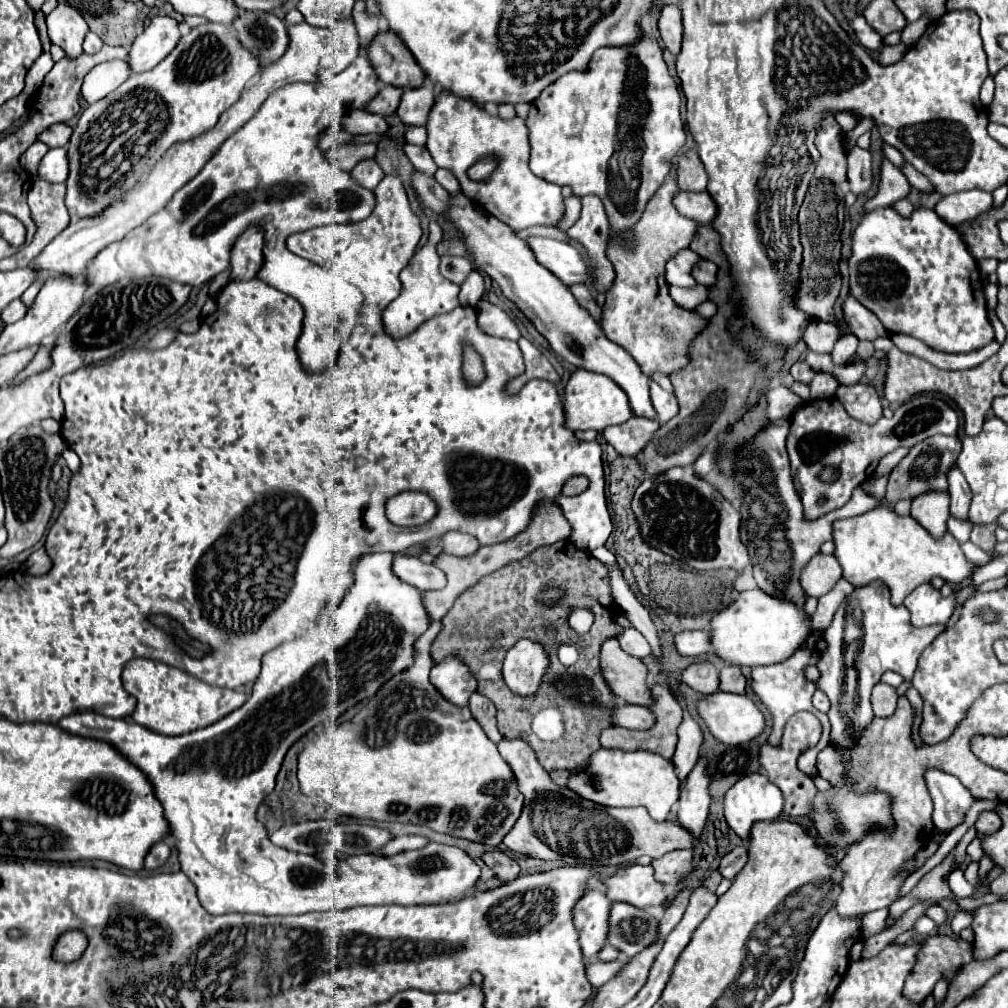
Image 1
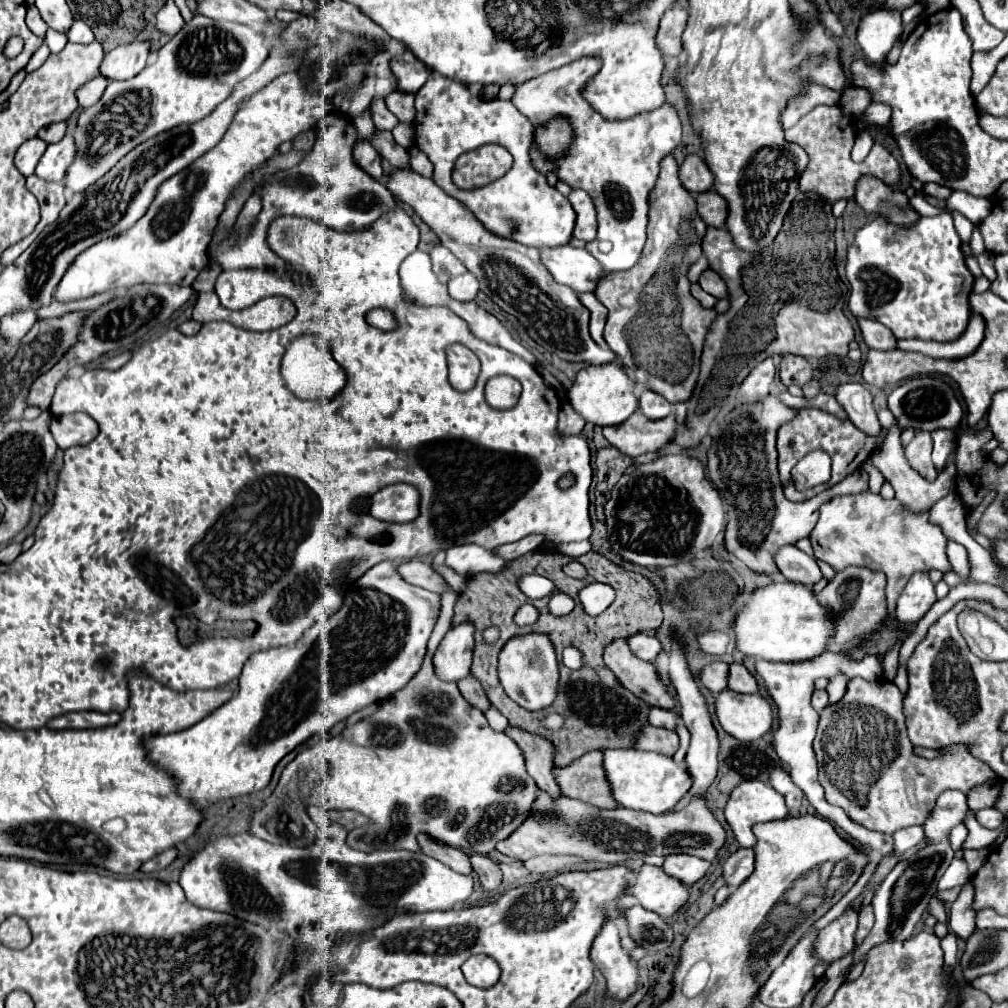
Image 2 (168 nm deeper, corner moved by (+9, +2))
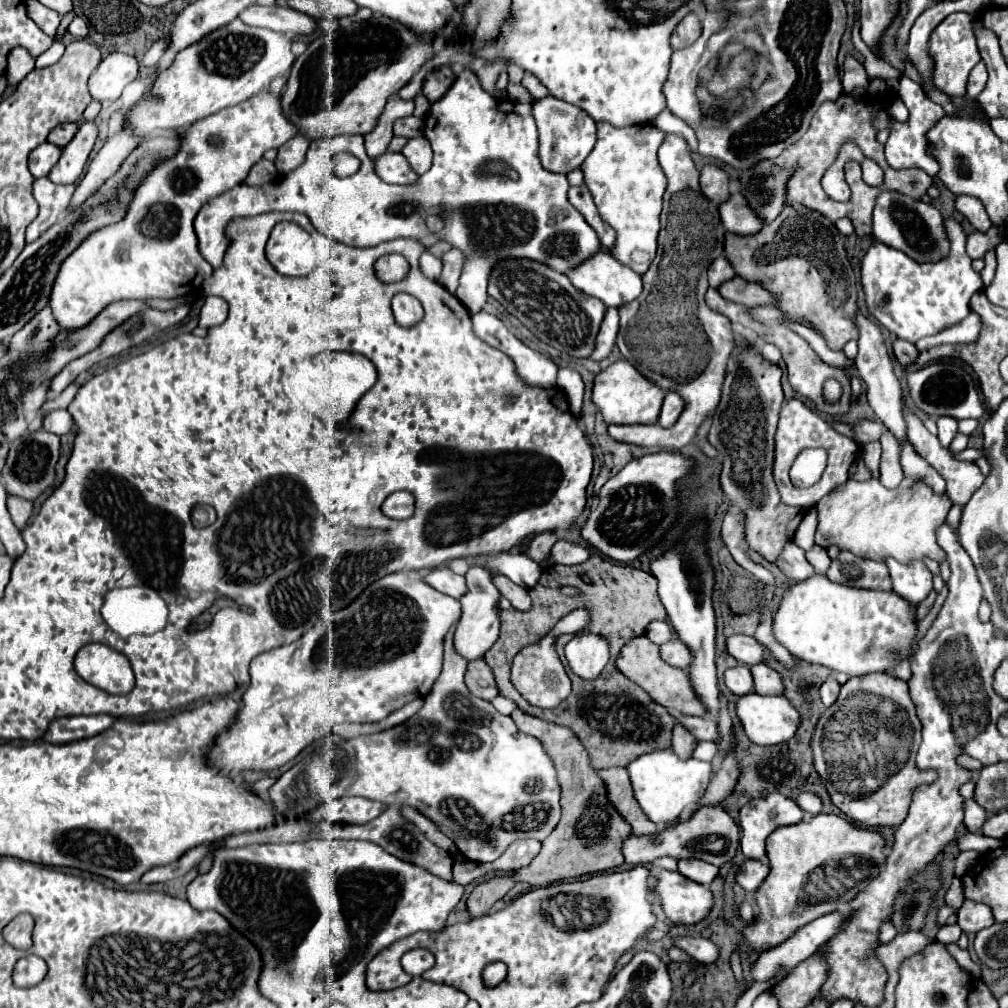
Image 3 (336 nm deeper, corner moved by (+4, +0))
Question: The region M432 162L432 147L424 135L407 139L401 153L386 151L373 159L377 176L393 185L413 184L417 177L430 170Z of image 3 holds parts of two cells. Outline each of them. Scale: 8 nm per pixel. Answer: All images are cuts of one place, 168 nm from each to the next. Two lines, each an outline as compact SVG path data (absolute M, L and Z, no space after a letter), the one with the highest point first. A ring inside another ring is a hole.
M424 135L407 139L402 153L410 169L413 170L413 173L416 173L417 177L430 170L433 162L432 147L430 147L430 142Z
M384 152L373 159L374 171L384 183L393 185L409 185L416 182L417 175L413 173L403 156L403 153Z

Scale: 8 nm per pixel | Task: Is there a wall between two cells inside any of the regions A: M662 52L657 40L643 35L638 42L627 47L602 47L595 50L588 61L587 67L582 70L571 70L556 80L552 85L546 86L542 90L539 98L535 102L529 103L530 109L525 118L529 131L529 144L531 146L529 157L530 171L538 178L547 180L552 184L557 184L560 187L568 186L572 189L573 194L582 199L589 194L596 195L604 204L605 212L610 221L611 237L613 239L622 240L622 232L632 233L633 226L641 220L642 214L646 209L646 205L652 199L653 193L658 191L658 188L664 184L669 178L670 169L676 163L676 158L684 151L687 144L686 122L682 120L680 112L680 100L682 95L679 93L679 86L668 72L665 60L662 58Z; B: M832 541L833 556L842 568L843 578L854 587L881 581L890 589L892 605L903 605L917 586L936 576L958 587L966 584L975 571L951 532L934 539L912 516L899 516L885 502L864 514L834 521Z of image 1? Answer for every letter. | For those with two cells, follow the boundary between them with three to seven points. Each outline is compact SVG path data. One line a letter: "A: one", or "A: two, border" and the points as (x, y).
A: one
B: one

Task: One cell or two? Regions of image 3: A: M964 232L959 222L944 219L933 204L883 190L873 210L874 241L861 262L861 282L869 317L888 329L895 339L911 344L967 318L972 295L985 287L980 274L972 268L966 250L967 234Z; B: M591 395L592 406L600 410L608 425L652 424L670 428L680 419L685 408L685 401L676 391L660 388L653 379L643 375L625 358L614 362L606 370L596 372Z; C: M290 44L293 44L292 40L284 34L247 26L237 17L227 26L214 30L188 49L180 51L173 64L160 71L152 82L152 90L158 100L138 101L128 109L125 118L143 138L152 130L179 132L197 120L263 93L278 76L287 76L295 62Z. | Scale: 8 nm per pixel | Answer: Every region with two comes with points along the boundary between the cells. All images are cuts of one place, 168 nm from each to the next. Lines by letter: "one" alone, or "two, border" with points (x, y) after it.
A: two, border (945, 219), (949, 251), (946, 257), (936, 262), (918, 262), (900, 250), (874, 240)
B: two, border (667, 391), (661, 403), (657, 424)
C: one

